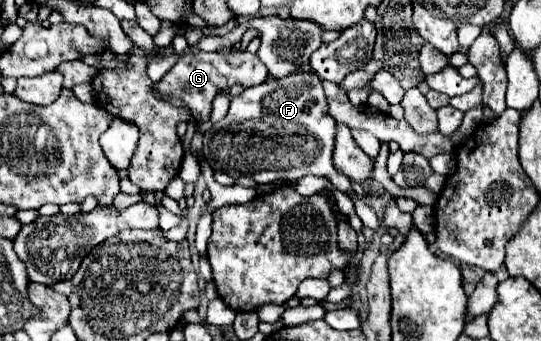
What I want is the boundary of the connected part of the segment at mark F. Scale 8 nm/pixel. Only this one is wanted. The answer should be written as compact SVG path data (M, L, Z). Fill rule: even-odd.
M291 74L277 82L265 82L247 88L243 94L231 98L229 112L219 124L219 130L207 130L203 138L203 154L213 170L225 172L235 180L241 176L249 176L259 184L275 182L279 178L301 178L307 174L315 174L321 178L329 178L337 190L345 194L351 192L351 180L347 176L341 176L331 164L335 120L327 114L327 98L321 80L315 74Z

